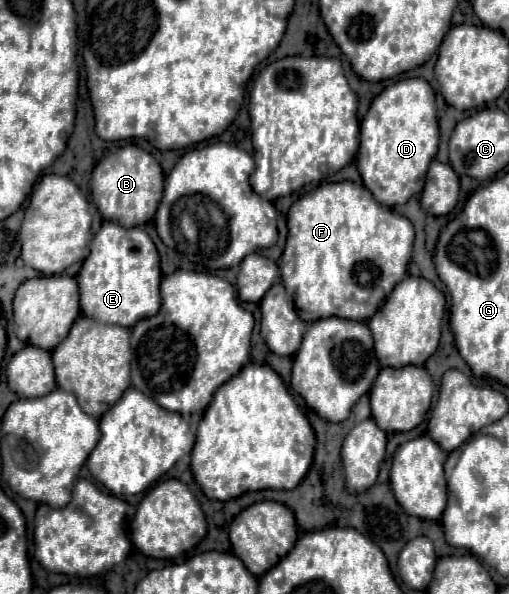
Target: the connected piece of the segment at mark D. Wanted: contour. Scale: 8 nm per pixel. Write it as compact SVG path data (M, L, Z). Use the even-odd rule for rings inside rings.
M405 78L385 88L371 104L369 112L361 122L361 146L357 154L357 166L365 186L371 190L375 200L383 206L405 204L415 194L421 194L425 184L425 172L431 160L437 154L439 144L439 126L437 126L437 108L435 108L435 92L423 78Z

